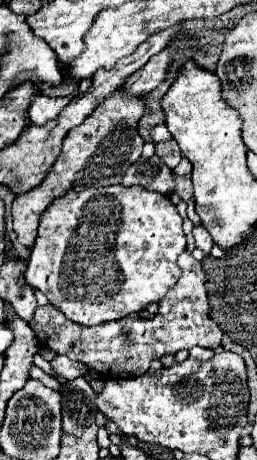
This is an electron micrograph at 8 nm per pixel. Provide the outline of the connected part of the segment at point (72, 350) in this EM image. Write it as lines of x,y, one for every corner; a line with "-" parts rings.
189,251
179,257
181,277
171,291
159,301
159,313
153,319
141,319
139,315
109,321
103,325
83,327
67,321
53,305
37,307
29,327
43,347
53,349
59,355
67,355
73,361
83,361
89,369
105,377
135,377
145,375
151,361
163,355
175,355
181,349
191,349
195,345
217,349
221,343
221,329
209,317
209,299
205,289
205,273
201,261
195,261

